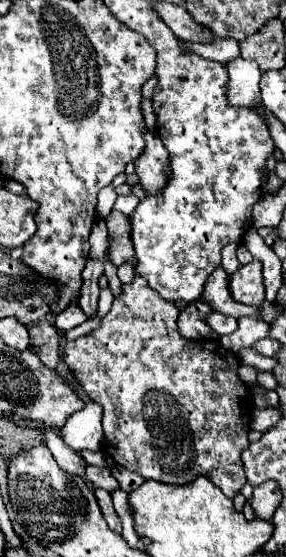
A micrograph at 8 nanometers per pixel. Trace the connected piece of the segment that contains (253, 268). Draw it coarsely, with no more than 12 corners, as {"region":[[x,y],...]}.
{"region":[[251,260],[229,276],[235,302],[265,300],[261,264]]}

